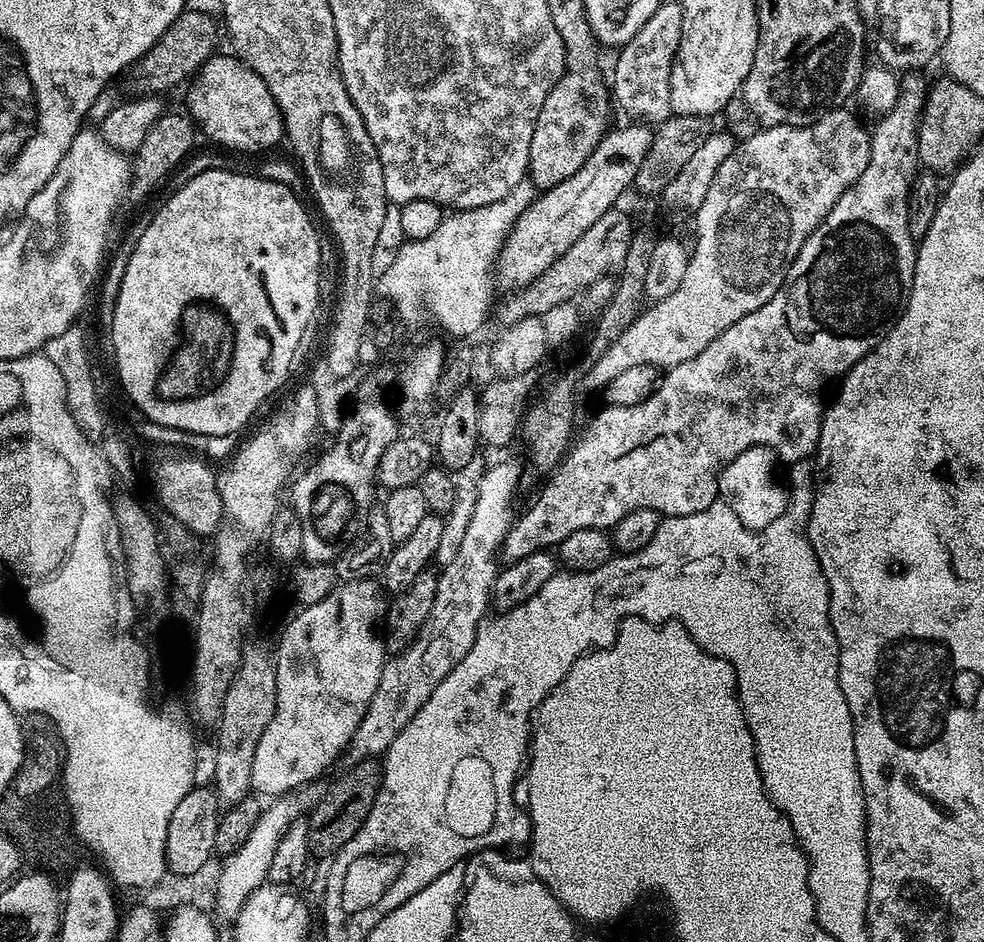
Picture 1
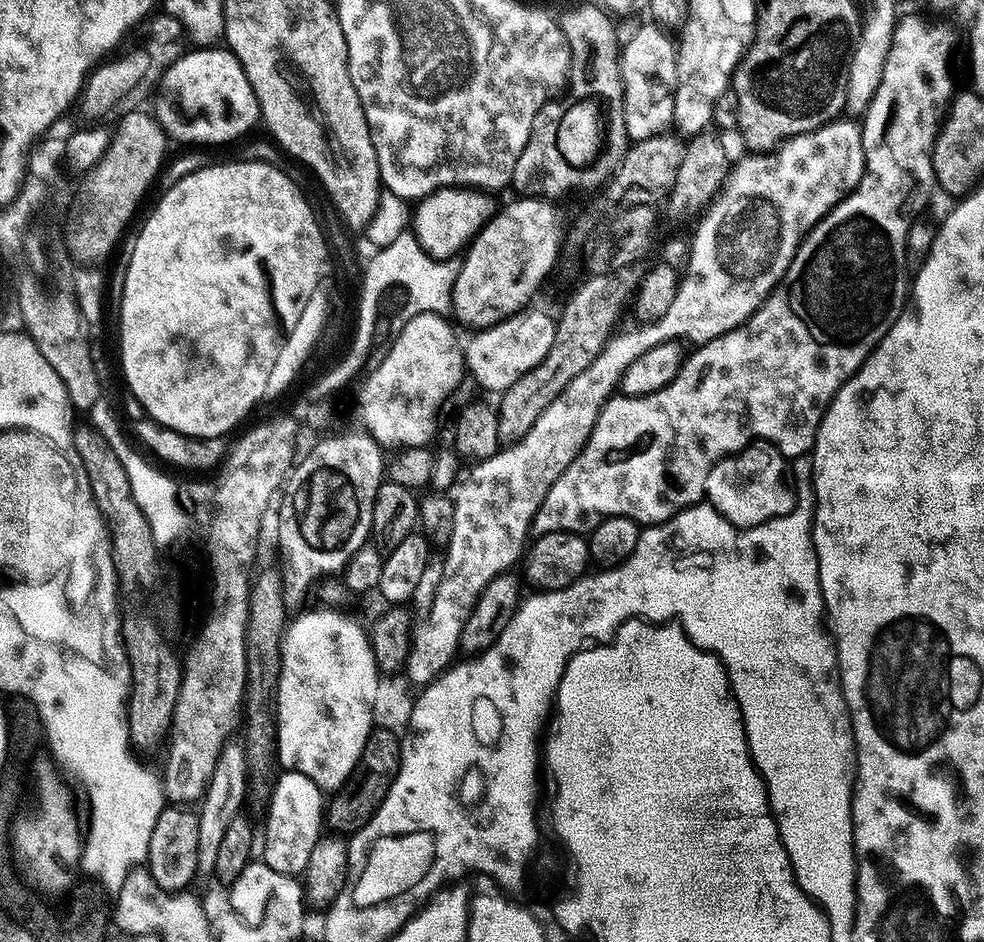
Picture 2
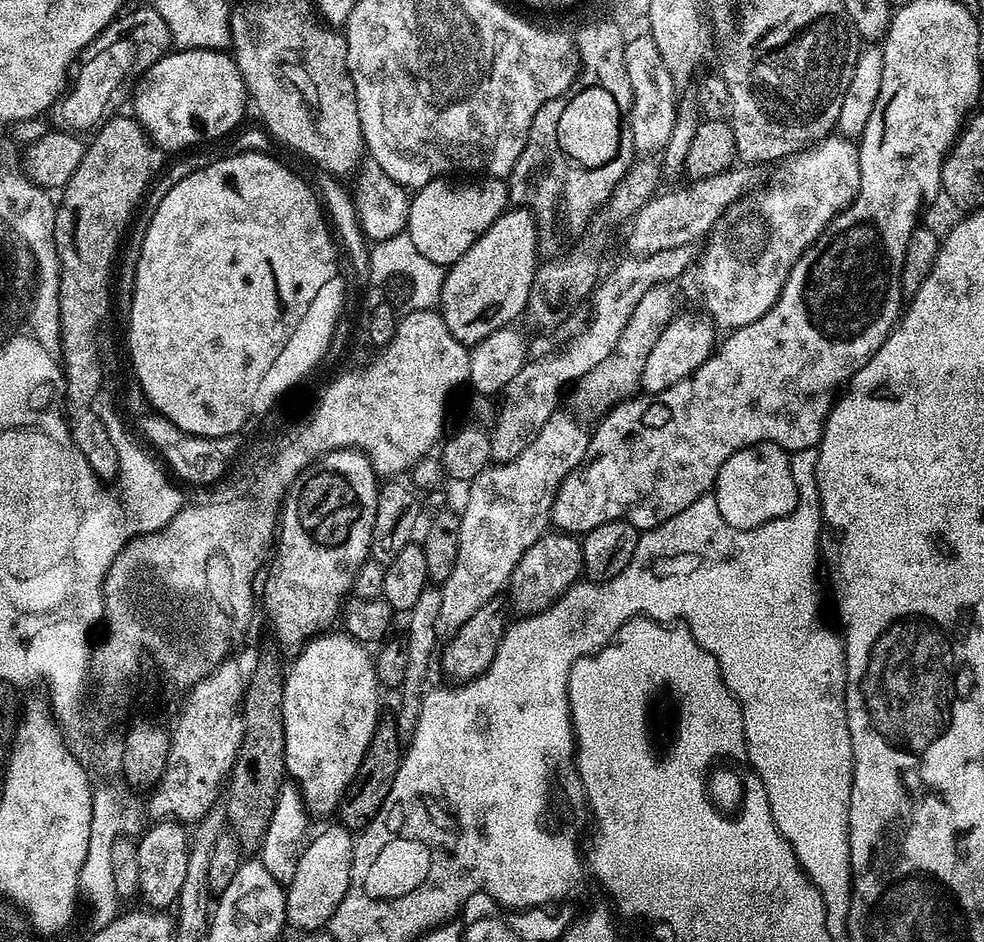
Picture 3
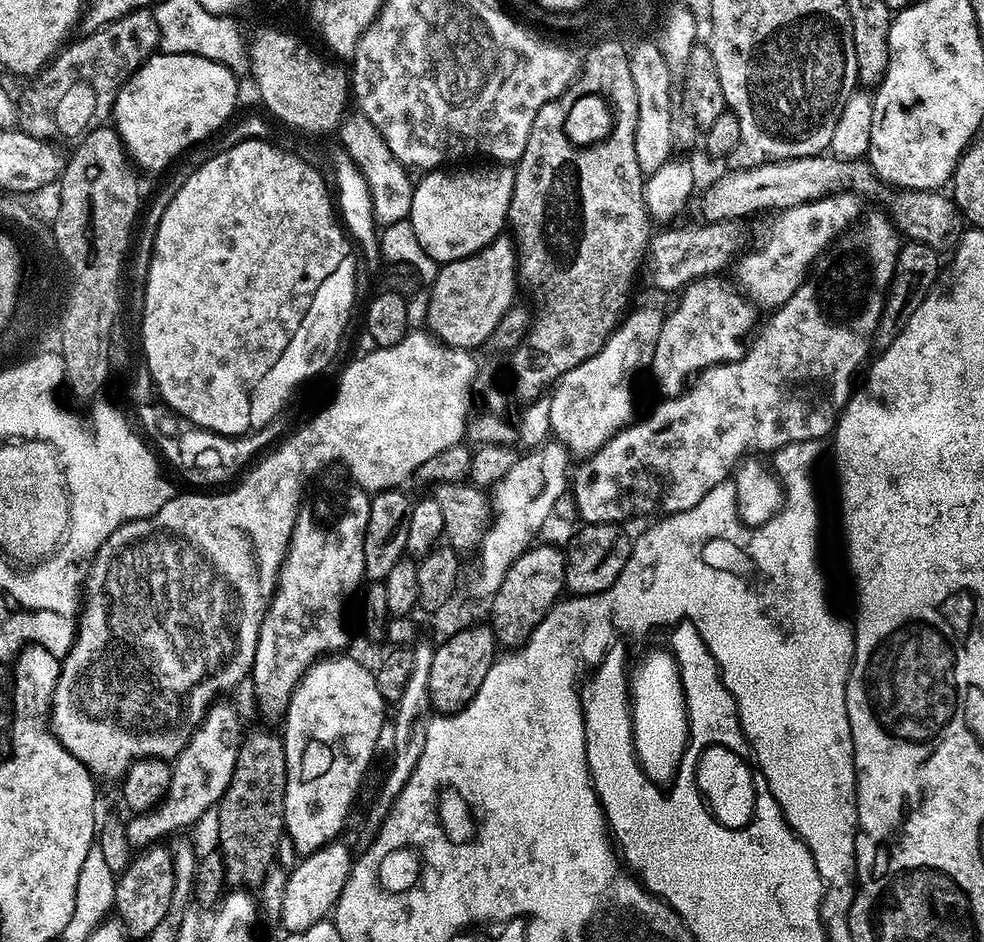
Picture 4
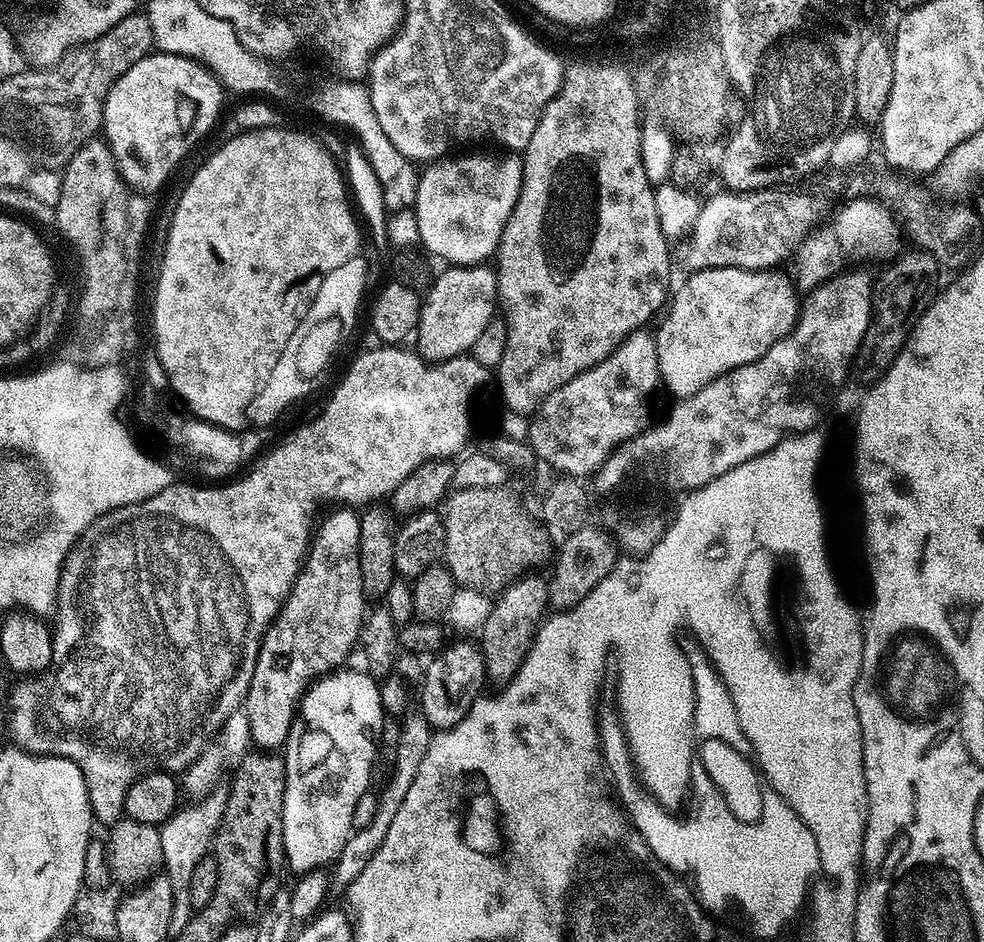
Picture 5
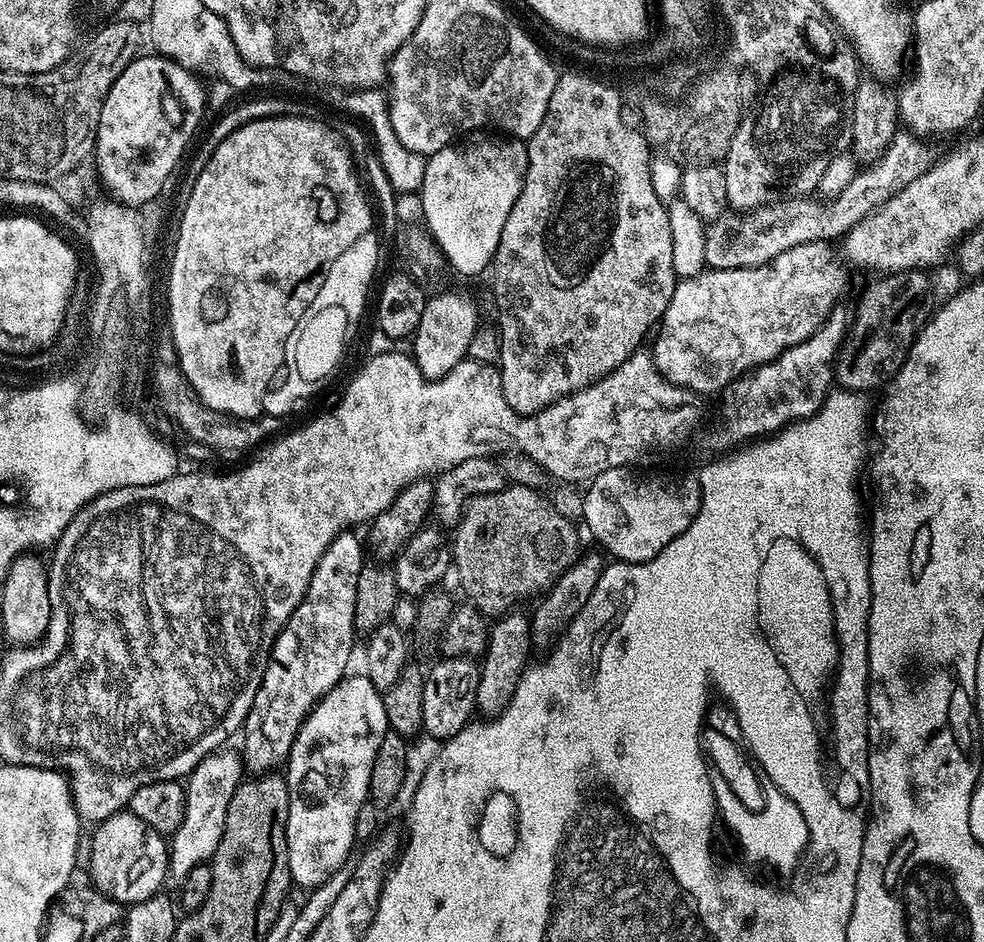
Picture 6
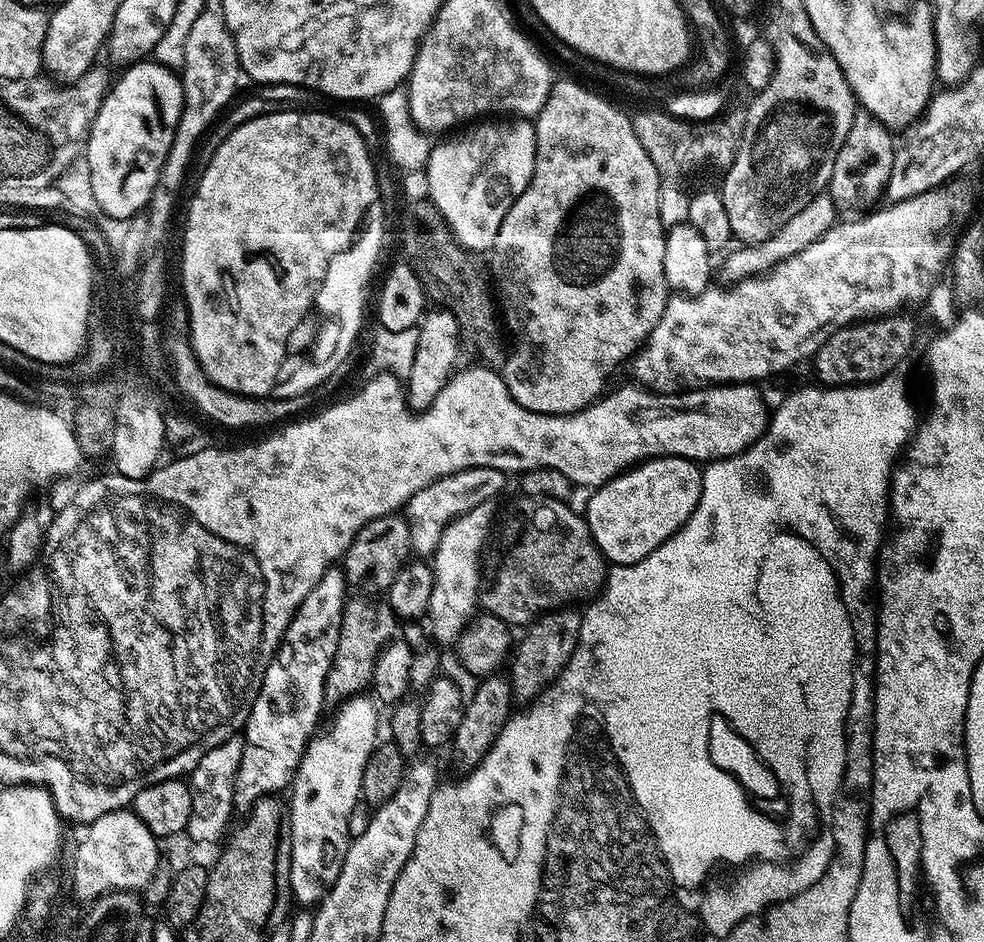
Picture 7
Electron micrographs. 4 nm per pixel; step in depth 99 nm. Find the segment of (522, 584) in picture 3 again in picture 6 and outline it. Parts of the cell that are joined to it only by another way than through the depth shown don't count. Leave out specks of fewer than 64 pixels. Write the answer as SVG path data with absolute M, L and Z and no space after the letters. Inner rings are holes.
M505 614L488 629L488 645L478 664L480 677L476 691L476 712L484 718L501 716L506 706L510 706L510 698L514 698L514 690L518 690L518 682L524 676L525 668L529 667L528 655L534 652L529 617L516 615Z

